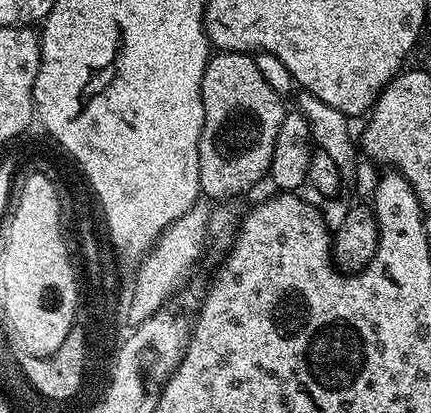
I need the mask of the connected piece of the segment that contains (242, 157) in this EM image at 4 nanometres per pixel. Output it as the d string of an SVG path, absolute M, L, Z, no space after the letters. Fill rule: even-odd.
M227 50L215 53L207 62L202 77L204 126L200 132L200 188L207 199L230 200L233 194L252 189L261 178L263 181L269 175L276 132L280 132L280 124L288 113L287 107L282 107L282 102L283 95L268 88L264 76L260 76L260 68L256 68L249 53L237 54Z

